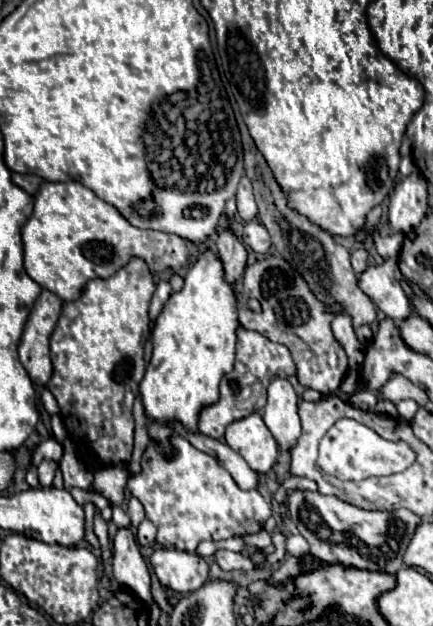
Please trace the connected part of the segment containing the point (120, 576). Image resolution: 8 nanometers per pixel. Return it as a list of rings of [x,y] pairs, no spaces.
[[[117,528],[113,536],[113,574],[123,588],[131,588],[143,602],[153,602],[149,568],[129,528]]]

